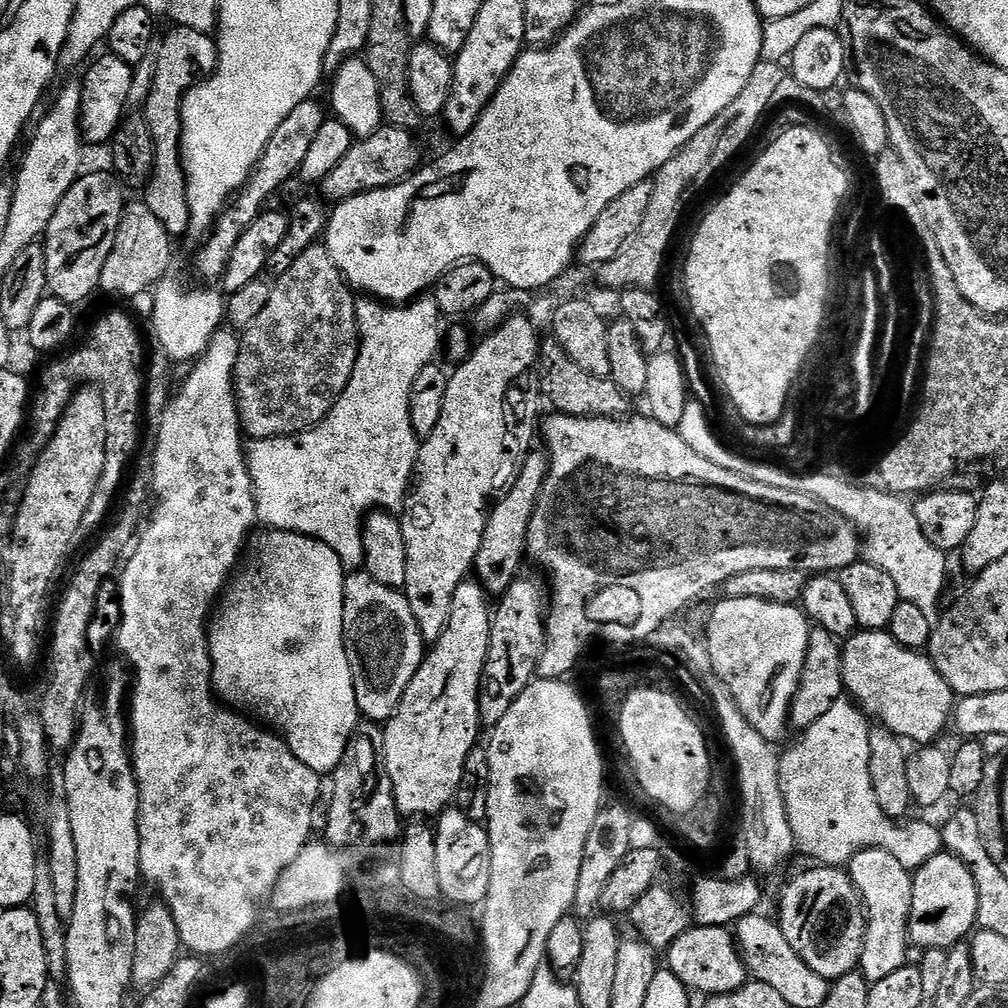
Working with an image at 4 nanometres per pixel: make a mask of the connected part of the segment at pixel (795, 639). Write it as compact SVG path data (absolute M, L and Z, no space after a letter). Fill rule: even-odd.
M720 598L708 616L706 647L715 679L728 687L746 722L750 722L750 726L754 726L762 738L779 742L790 732L792 700L796 696L802 678L802 666L806 662L809 631L810 620L803 607L766 602L758 598Z

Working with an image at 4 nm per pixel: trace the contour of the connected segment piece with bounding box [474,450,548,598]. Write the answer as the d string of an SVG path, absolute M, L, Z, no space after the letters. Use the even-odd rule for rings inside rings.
M533 450L528 453L528 457L520 467L520 473L508 485L503 495L491 505L488 514L488 521L482 534L482 546L478 546L474 576L492 598L504 595L504 591L515 582L517 576L521 575L520 563L525 563L526 560L530 518L534 516L534 506L538 502L538 494L546 482L548 473L547 455L539 451Z

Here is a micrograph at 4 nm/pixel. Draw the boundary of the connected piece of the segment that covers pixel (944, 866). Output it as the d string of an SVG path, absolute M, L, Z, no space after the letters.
M942 850L934 858L930 858L930 862L915 869L908 919L908 939L915 947L917 944L920 950L953 948L955 944L961 943L977 924L978 886L974 882L972 869L966 866L966 862L962 862L951 852Z

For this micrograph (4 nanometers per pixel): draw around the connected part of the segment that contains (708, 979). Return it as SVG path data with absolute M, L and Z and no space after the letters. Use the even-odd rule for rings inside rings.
M693 926L666 949L667 971L673 972L686 985L689 993L701 992L704 998L730 994L749 983L750 973L744 957L736 947L736 937L727 927Z

